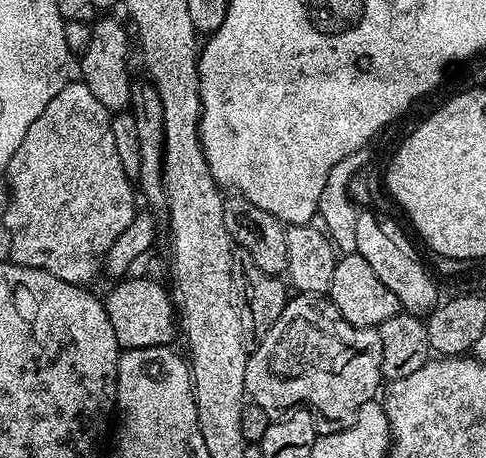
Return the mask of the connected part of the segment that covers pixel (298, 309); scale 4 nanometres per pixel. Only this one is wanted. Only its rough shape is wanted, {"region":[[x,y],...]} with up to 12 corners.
{"region":[[288,298],[254,344],[246,398],[352,427],[384,382],[376,328],[306,327]]}

